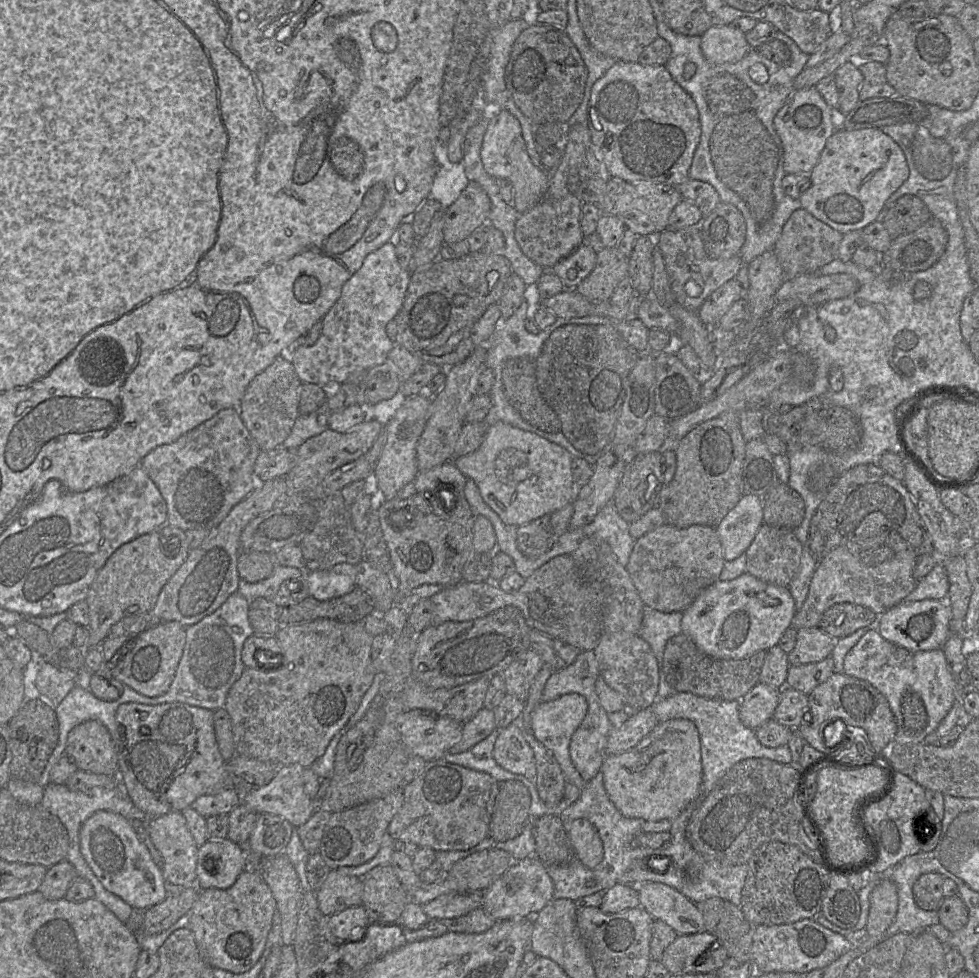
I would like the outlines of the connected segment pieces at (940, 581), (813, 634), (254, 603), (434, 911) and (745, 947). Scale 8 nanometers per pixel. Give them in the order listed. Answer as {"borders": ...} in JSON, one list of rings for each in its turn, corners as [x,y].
{"borders":[[[[942,563],[934,568],[917,582],[914,590],[906,596],[904,602],[921,601],[924,599],[945,600],[949,591],[947,572]]],[[[819,627],[798,629],[796,644],[788,653],[789,664],[804,665],[822,661],[831,656],[835,641]]],[[[258,597],[250,600],[248,618],[254,634],[275,636],[280,628],[281,607],[272,600]]],[[[484,892],[449,893],[424,904],[422,908],[430,919],[456,918],[482,908],[483,898]]],[[[713,897],[696,903],[704,920],[705,931],[715,935],[730,958],[752,962],[753,925],[744,917],[740,906]]]]}

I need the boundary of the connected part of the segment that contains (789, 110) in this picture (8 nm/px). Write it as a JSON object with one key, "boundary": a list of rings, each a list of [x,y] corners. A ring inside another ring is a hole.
{"boundary":[[[816,86],[795,90],[774,117],[774,127],[784,149],[786,174],[809,173],[818,162],[827,139],[837,127],[837,117],[823,99]]]}

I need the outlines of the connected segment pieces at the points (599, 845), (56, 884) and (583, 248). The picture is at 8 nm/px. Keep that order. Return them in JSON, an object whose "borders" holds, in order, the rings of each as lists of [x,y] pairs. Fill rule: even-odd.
{"borders":[[[[584,818],[575,819],[567,831],[575,856],[589,869],[603,859],[603,843],[596,828]]],[[[67,860],[61,861],[47,868],[45,877],[37,891],[50,901],[62,899],[76,877],[73,865]]],[[[582,243],[569,256],[560,260],[550,270],[557,275],[565,289],[575,289],[593,270],[597,253]]]]}

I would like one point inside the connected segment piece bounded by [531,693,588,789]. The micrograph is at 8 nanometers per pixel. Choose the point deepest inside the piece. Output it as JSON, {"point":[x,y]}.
{"point":[553,723]}

